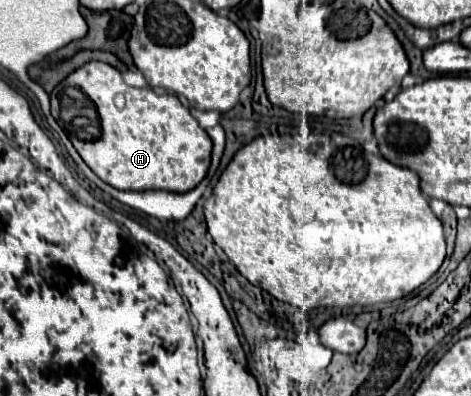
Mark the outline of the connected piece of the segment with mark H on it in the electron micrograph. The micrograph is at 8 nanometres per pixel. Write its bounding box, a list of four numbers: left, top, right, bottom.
[51,61,213,193]

